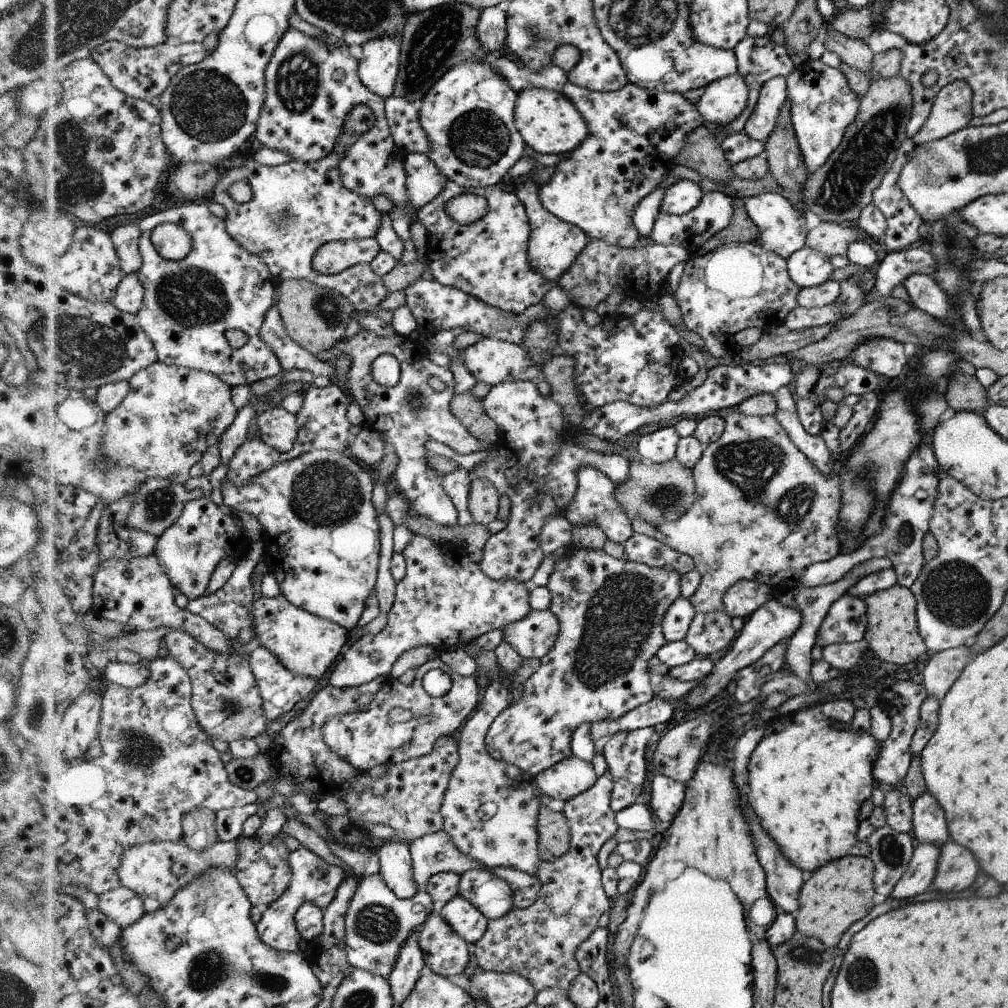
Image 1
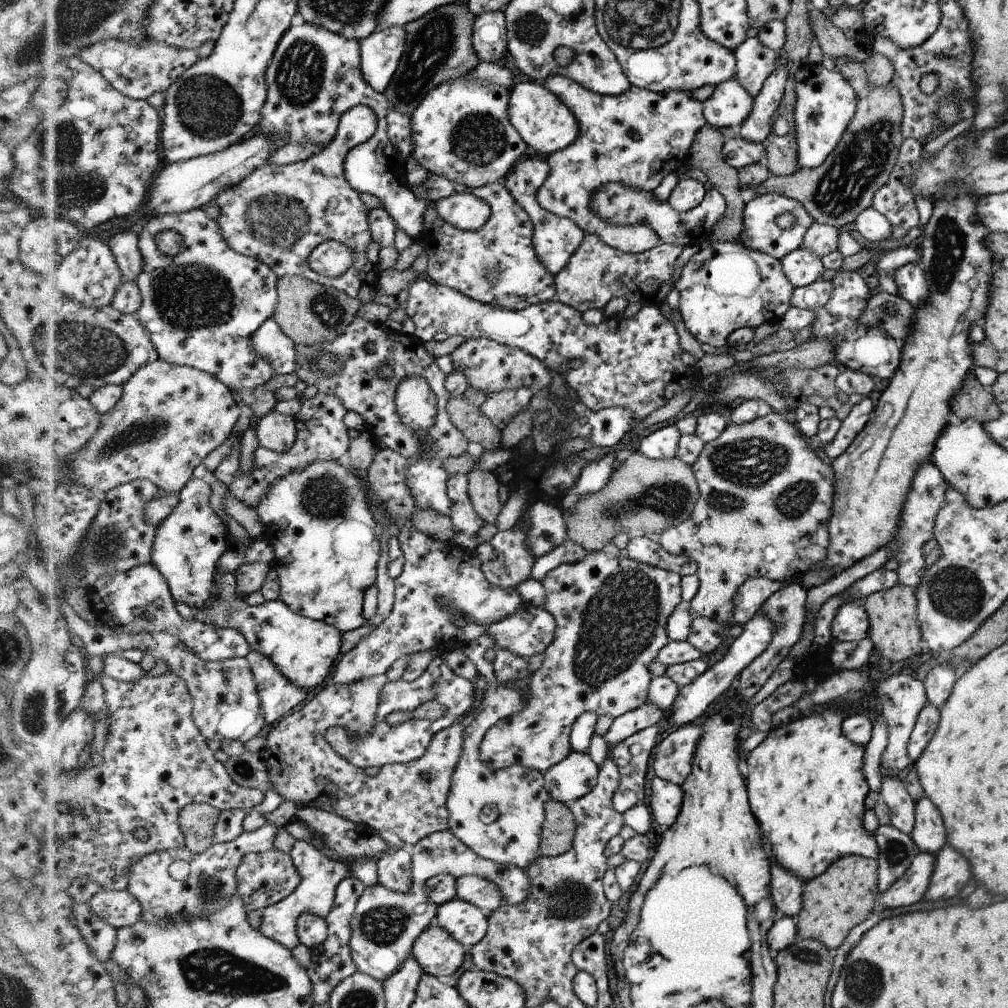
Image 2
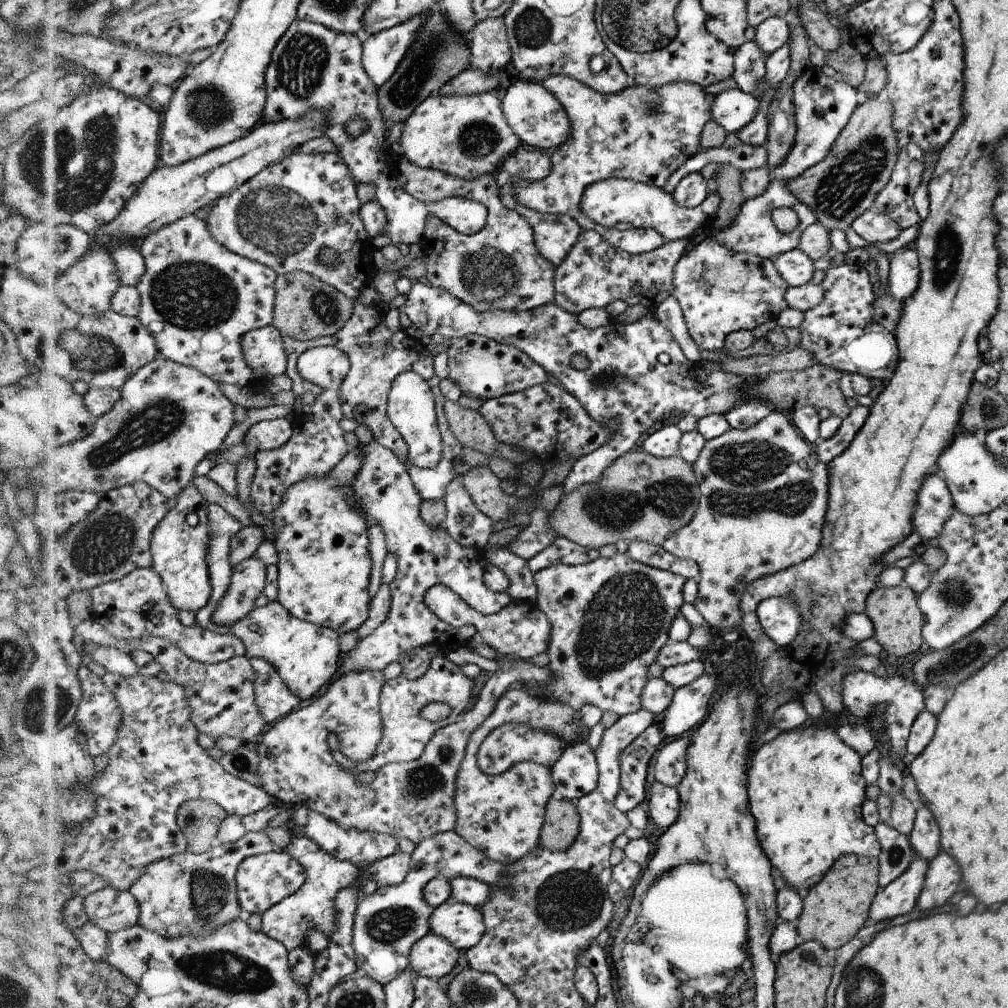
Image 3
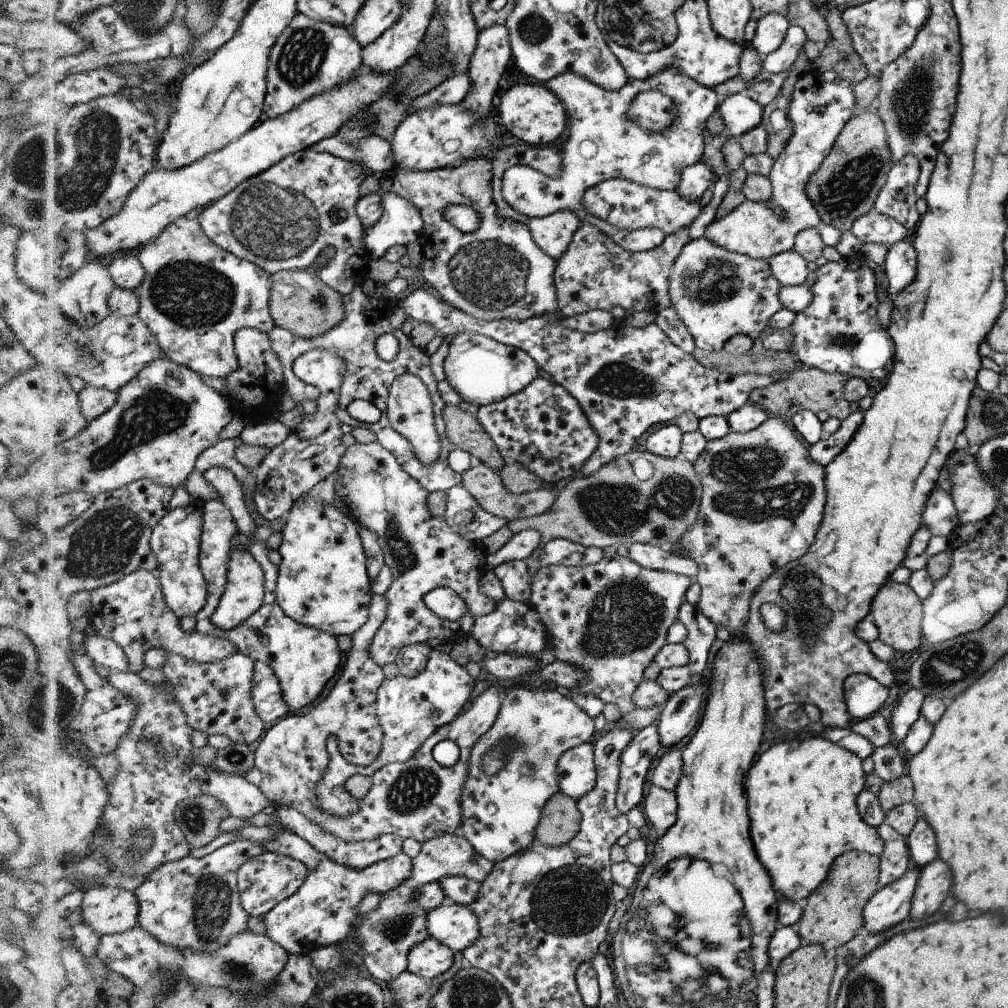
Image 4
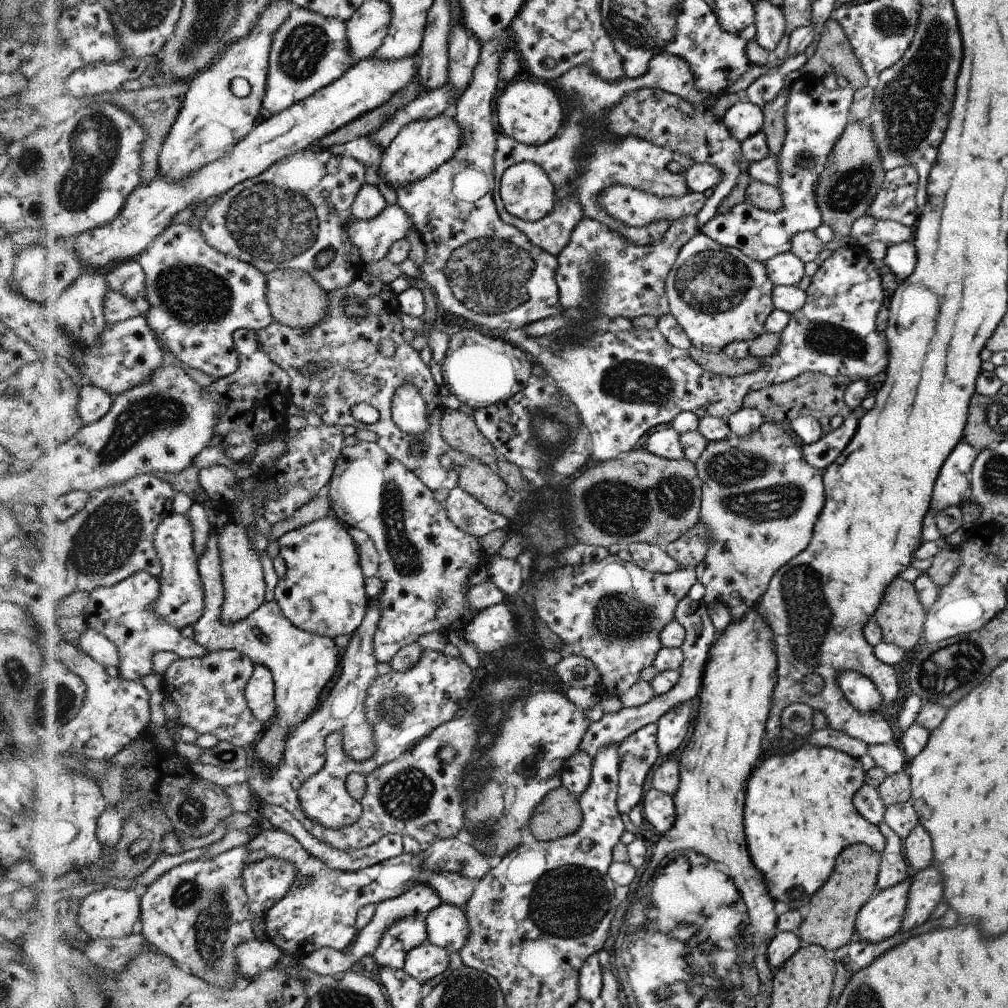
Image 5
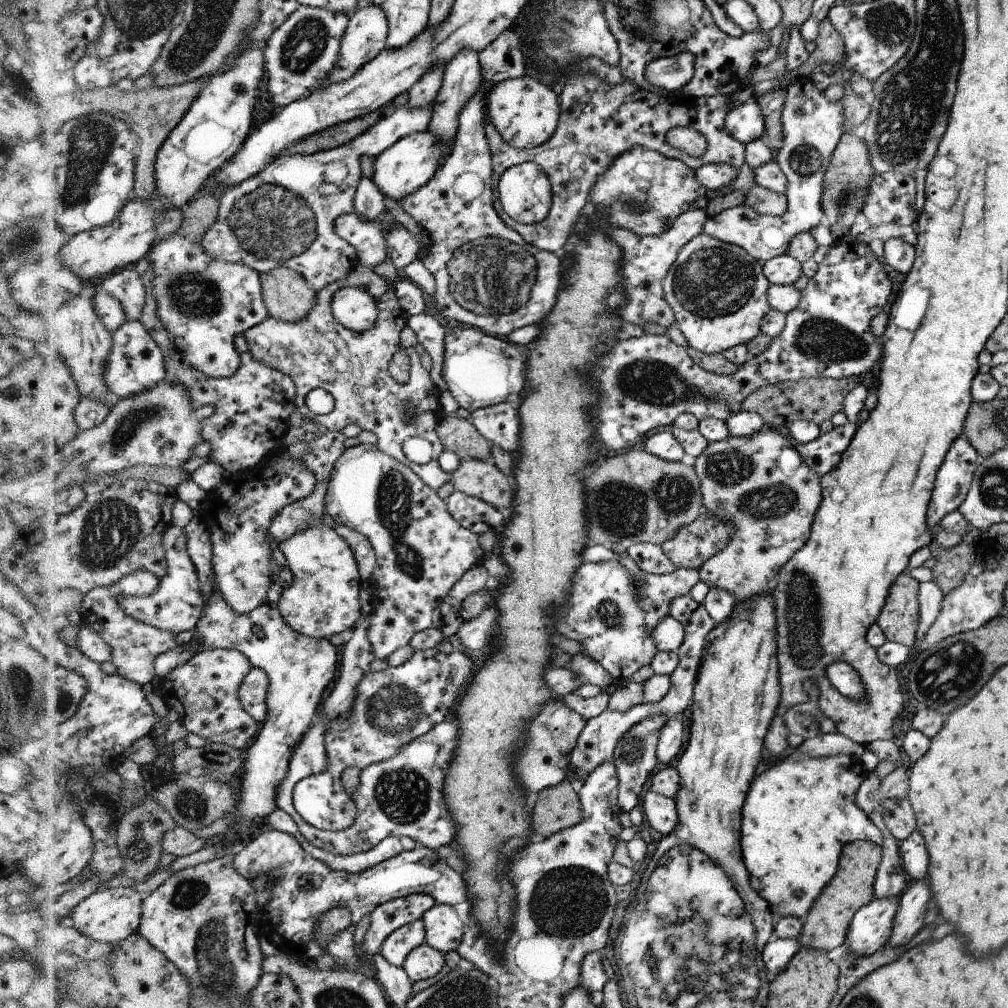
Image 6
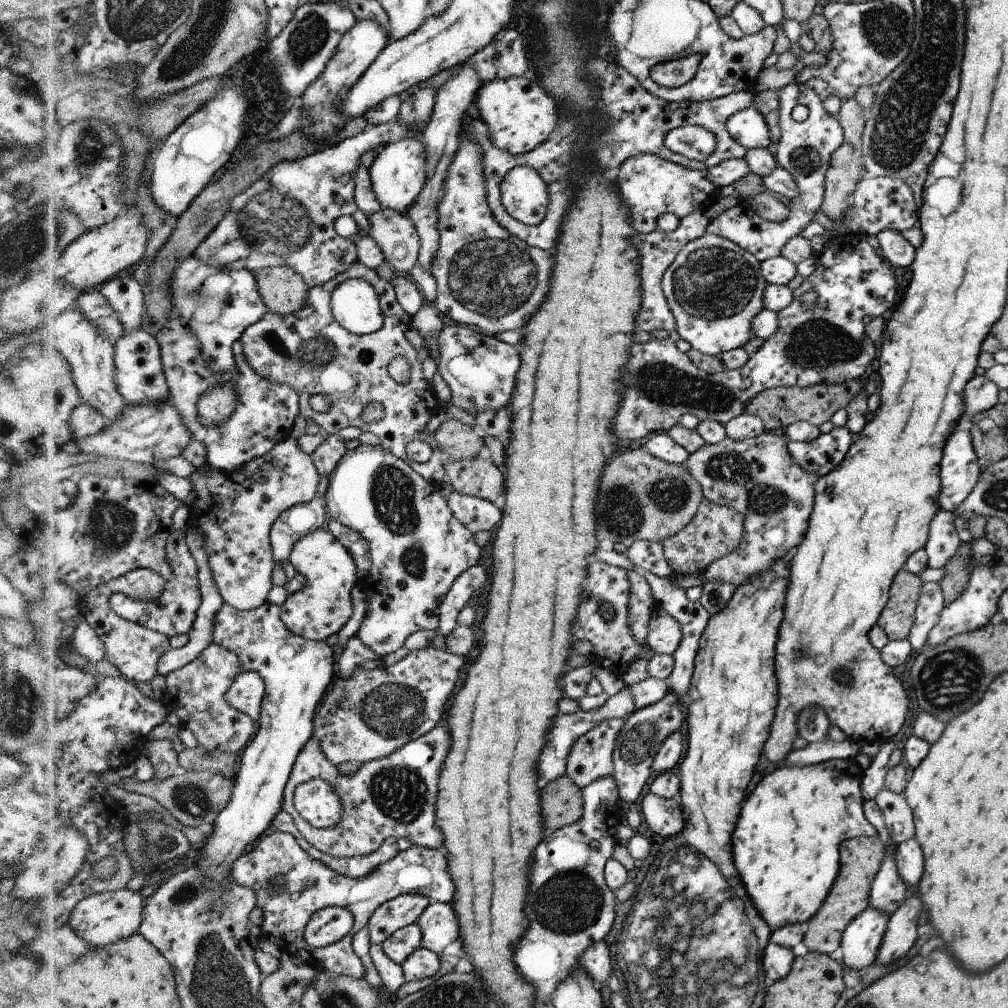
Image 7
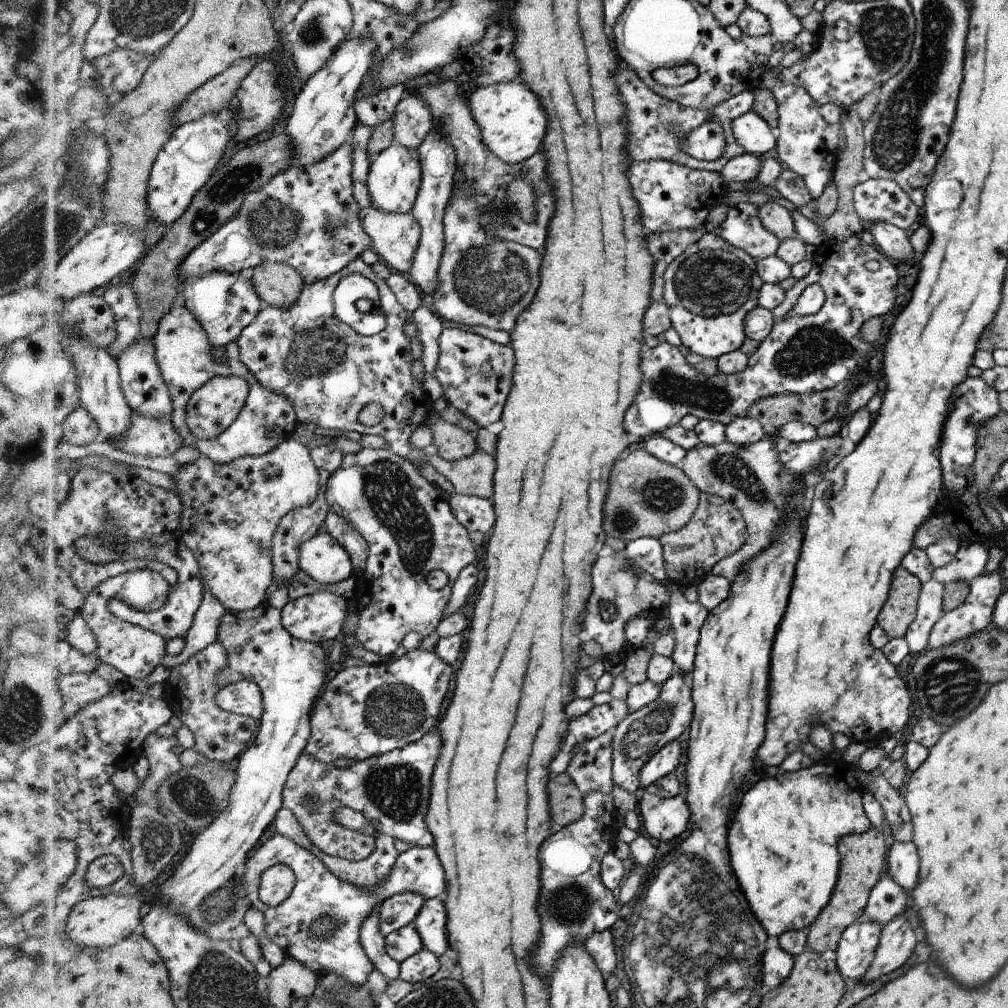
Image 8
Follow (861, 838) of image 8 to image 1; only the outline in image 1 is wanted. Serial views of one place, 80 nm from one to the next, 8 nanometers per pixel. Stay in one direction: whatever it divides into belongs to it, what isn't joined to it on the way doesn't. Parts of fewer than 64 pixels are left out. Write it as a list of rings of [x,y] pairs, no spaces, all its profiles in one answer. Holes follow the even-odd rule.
[[[842,857],[837,861],[829,862],[822,869],[807,875],[799,894],[799,909],[795,917],[797,933],[803,937],[814,937],[821,939],[826,947],[833,949],[842,938],[842,935],[851,924],[864,918],[873,908],[872,896],[876,891],[874,878],[876,866],[868,857]]]

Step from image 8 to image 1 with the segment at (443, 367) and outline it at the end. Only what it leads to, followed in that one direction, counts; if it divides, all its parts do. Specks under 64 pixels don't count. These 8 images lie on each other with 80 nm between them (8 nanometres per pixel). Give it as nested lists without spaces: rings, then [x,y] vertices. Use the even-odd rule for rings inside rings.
[[[482,337],[473,345],[462,350],[462,363],[474,374],[477,382],[483,382],[484,384],[495,387],[500,383],[511,383],[518,381],[532,381],[537,383],[543,380],[542,368],[540,365],[534,366],[533,360],[529,357],[527,350],[514,343],[504,342],[498,339],[491,339],[488,337]]]

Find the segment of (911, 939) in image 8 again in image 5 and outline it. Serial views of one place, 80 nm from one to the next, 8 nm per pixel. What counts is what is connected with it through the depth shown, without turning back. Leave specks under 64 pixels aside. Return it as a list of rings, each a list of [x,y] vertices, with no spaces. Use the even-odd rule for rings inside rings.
[[[934,866],[913,873],[899,932],[922,926],[942,898],[942,878]]]

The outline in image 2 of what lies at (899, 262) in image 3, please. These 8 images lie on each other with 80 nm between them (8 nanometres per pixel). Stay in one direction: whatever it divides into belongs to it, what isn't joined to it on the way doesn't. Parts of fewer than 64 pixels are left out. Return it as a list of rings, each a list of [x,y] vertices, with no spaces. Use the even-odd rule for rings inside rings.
[[[909,262],[899,266],[893,272],[897,294],[904,297],[913,307],[922,307],[929,297],[927,280],[921,264]]]

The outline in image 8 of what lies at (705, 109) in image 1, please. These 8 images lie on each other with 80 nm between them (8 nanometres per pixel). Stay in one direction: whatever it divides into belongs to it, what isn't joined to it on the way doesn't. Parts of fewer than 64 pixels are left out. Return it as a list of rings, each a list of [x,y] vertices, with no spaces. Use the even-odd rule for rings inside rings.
[[[750,110],[738,116],[732,124],[734,138],[748,154],[771,154],[777,147],[775,131],[757,114]]]

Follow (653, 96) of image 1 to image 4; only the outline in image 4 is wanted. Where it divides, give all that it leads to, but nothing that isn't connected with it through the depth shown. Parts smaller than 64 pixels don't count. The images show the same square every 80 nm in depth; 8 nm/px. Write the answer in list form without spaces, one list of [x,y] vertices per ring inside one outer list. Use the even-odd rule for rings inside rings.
[[[666,67],[644,80],[629,80],[621,89],[615,91],[606,90],[605,87],[598,86],[597,83],[590,82],[590,79],[576,73],[558,75],[550,79],[547,85],[561,99],[566,110],[569,110],[570,134],[562,146],[564,169],[555,171],[552,175],[546,171],[540,172],[528,165],[516,165],[505,169],[501,178],[501,193],[504,200],[515,211],[521,212],[529,218],[545,217],[564,209],[573,210],[580,216],[582,223],[590,223],[598,227],[598,230],[610,235],[614,242],[630,252],[646,252],[660,246],[661,242],[665,240],[665,231],[654,227],[631,231],[614,226],[591,214],[585,207],[585,194],[597,184],[615,178],[629,178],[642,186],[652,187],[659,191],[677,190],[681,184],[682,172],[690,165],[700,161],[705,152],[703,130],[706,122],[718,110],[720,96],[717,91],[702,86],[689,76],[678,74],[674,67]],[[651,90],[661,90],[677,103],[679,112],[677,121],[674,121],[673,125],[664,133],[648,132],[629,116],[629,110],[632,108],[637,94]]]

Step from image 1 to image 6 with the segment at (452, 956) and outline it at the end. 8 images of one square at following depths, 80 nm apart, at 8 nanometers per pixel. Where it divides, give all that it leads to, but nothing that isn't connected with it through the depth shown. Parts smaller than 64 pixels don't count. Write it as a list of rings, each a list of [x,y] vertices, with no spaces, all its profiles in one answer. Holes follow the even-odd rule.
[[[423,943],[409,955],[408,960],[401,968],[415,983],[435,977],[442,970],[442,966],[444,966],[442,952]]]

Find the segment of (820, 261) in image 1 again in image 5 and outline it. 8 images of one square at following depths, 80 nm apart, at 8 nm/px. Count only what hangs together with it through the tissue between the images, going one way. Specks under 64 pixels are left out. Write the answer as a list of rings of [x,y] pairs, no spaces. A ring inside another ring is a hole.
[[[791,250],[764,263],[776,287],[778,285],[797,285],[805,275],[805,263]]]

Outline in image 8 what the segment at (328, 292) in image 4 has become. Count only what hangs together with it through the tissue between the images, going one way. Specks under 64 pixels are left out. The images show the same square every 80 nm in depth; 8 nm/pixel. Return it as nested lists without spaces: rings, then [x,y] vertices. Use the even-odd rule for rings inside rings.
[[[265,262],[250,274],[265,303],[284,310],[296,304],[305,288],[304,276],[289,263]]]

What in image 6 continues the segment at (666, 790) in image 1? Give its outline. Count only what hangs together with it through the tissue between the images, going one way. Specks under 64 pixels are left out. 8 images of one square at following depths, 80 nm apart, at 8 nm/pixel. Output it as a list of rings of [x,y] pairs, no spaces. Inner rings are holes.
[[[650,789],[641,803],[650,826],[660,834],[671,834],[680,820],[674,800]]]

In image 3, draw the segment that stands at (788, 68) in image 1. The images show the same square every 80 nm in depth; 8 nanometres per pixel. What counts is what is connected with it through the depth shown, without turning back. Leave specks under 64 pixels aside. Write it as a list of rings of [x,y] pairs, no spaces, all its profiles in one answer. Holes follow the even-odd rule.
[[[746,41],[736,49],[736,70],[732,80],[739,88],[756,94],[760,82],[764,81],[767,54],[754,42]]]

